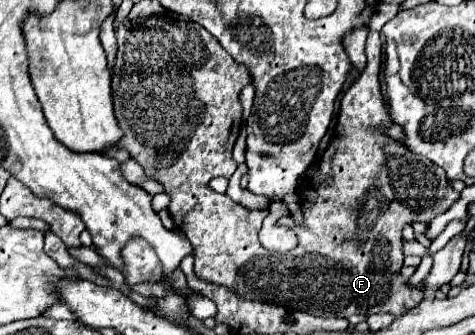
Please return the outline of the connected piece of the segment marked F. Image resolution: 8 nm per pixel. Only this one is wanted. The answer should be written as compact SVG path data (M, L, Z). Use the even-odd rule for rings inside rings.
M165 16L145 18L125 22L115 34L119 50L113 68L111 94L115 118L123 130L117 148L127 150L131 158L143 166L145 176L157 180L165 188L165 194L171 198L167 210L175 226L189 238L195 250L195 276L199 280L227 286L245 300L285 306L323 318L349 318L351 314L369 316L377 312L401 314L425 298L419 288L413 292L413 288L409 288L405 278L399 274L403 266L401 234L403 228L411 226L415 220L429 224L437 214L449 210L449 206L457 202L459 192L451 188L445 170L429 162L429 158L421 158L421 154L405 150L405 146L391 136L385 136L383 130L389 128L391 122L379 84L383 48L379 32L369 32L367 36L365 68L345 92L335 136L317 164L321 174L333 174L333 184L321 186L317 178L303 182L301 196L305 198L305 204L301 208L305 214L305 228L297 226L293 218L283 218L283 224L293 228L299 238L299 244L285 254L269 252L259 244L257 234L269 210L247 210L237 206L227 194L217 194L209 188L211 178L231 178L237 170L237 164L231 158L231 150L241 128L241 104L237 96L241 88L251 82L249 70L239 62L233 62L217 38L213 38L207 30L201 30L197 22L169 20Z

